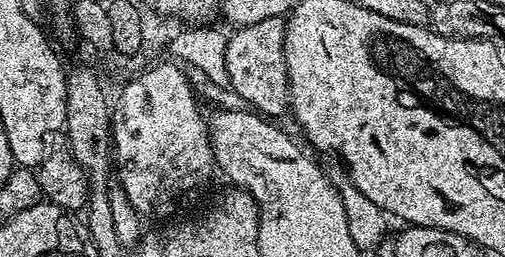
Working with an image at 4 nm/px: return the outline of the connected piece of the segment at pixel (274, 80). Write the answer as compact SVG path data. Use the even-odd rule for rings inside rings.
M275 16L264 21L253 22L249 26L240 27L229 35L227 45L227 77L229 86L235 89L254 107L258 114L271 119L288 112L289 77L286 73L285 57L285 25L282 16Z

